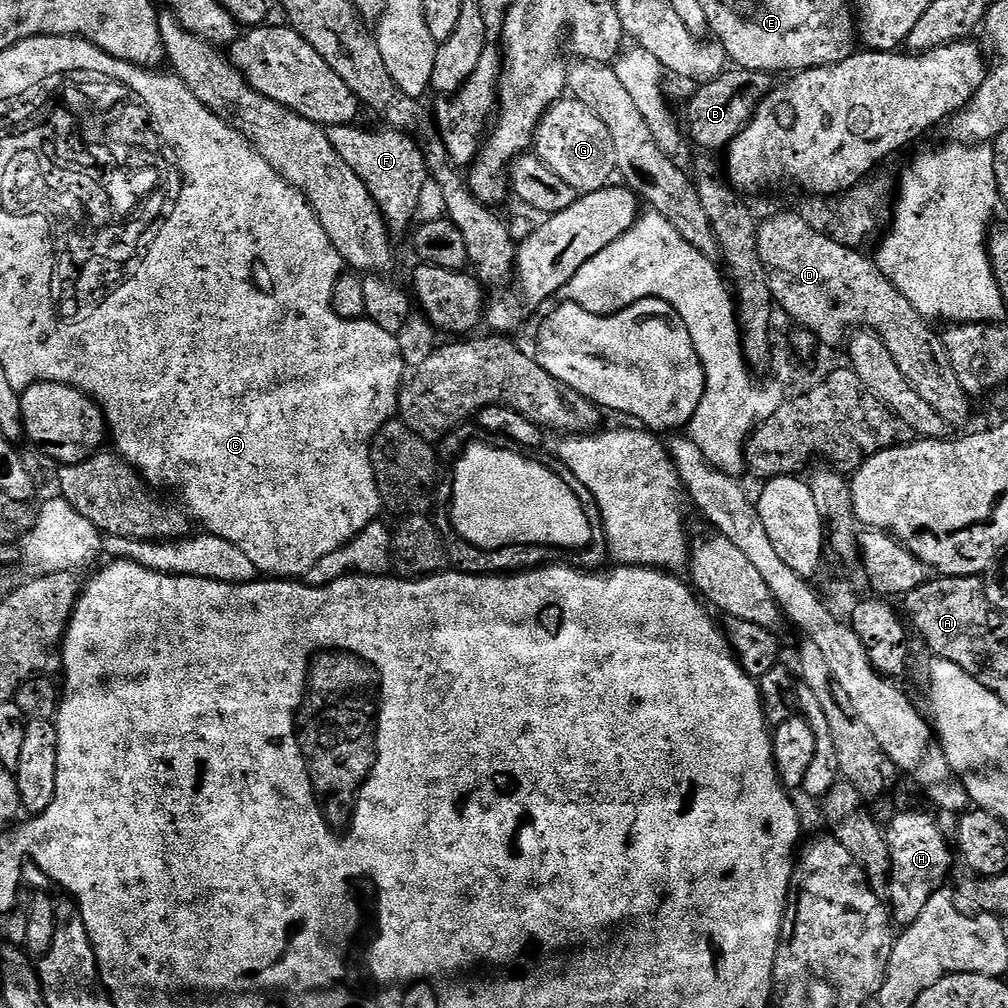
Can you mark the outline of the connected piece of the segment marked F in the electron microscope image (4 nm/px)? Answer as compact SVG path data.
M339 124L336 128L329 128L328 141L334 146L334 150L338 150L342 162L346 162L346 166L350 166L350 170L354 170L358 178L362 178L378 210L384 215L389 233L407 233L410 225L417 219L415 216L420 208L424 183L429 183L430 180L424 153L411 135L389 126L363 128L362 124Z

